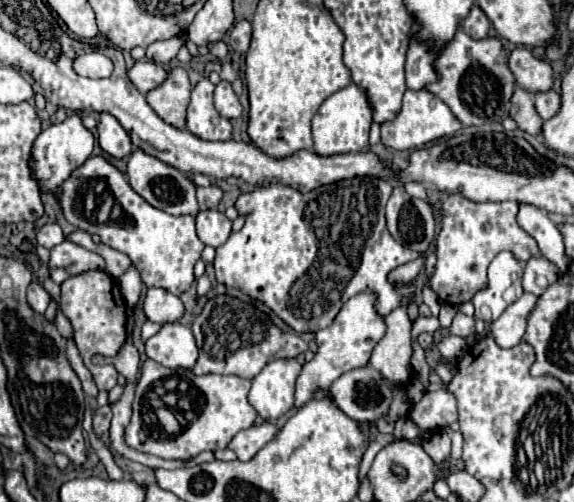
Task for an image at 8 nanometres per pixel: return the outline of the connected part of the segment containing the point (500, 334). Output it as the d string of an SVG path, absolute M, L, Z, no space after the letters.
M524 292L516 302L512 302L512 306L504 310L504 314L498 320L490 324L488 334L494 338L494 342L500 348L512 348L522 342L522 336L526 330L526 318L534 308L536 300L538 298L534 294Z

